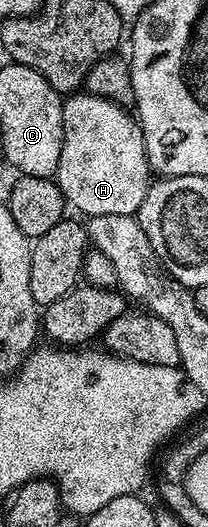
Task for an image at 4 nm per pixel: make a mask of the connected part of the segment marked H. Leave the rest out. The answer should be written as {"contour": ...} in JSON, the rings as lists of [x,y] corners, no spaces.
{"contour":[[[73,93],[63,100],[63,104],[64,140],[54,178],[64,195],[65,204],[69,208],[77,207],[81,211],[79,214],[84,217],[100,214],[135,216],[150,186],[146,145],[135,114],[129,113],[117,103],[87,93]]]}

